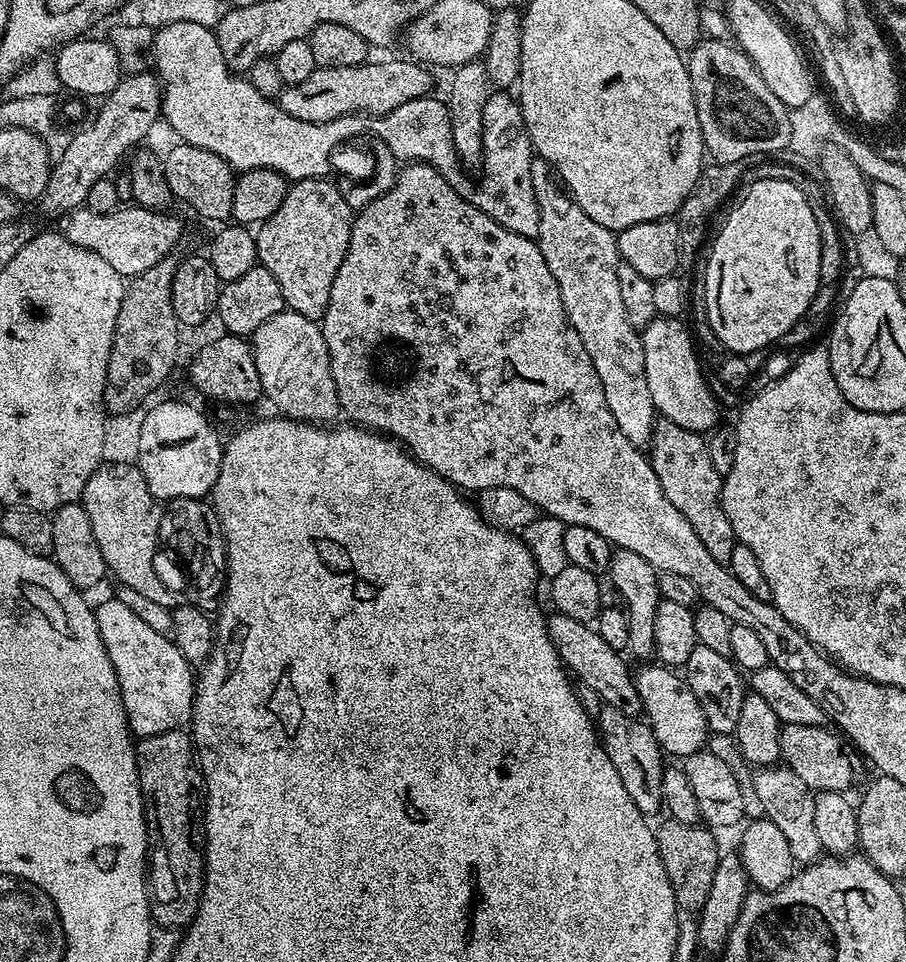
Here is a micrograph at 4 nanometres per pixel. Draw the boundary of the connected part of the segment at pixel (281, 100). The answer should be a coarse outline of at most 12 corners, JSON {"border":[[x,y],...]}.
{"border":[[412,58],[316,68],[278,103],[301,122],[385,116],[429,95]]}

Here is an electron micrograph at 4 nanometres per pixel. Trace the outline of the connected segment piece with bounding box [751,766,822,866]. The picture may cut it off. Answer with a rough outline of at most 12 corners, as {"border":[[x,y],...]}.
{"border":[[786,766],[753,775],[763,815],[797,865],[821,859],[816,793]]}

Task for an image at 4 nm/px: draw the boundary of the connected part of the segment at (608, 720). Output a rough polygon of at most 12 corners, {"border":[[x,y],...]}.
{"border":[[604,704],[598,735],[630,802],[661,811],[666,760],[652,727]]}

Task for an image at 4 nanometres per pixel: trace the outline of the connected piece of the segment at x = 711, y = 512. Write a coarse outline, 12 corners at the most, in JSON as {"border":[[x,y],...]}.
{"border":[[657,419],[650,459],[662,490],[714,562],[737,538],[707,439]]}

